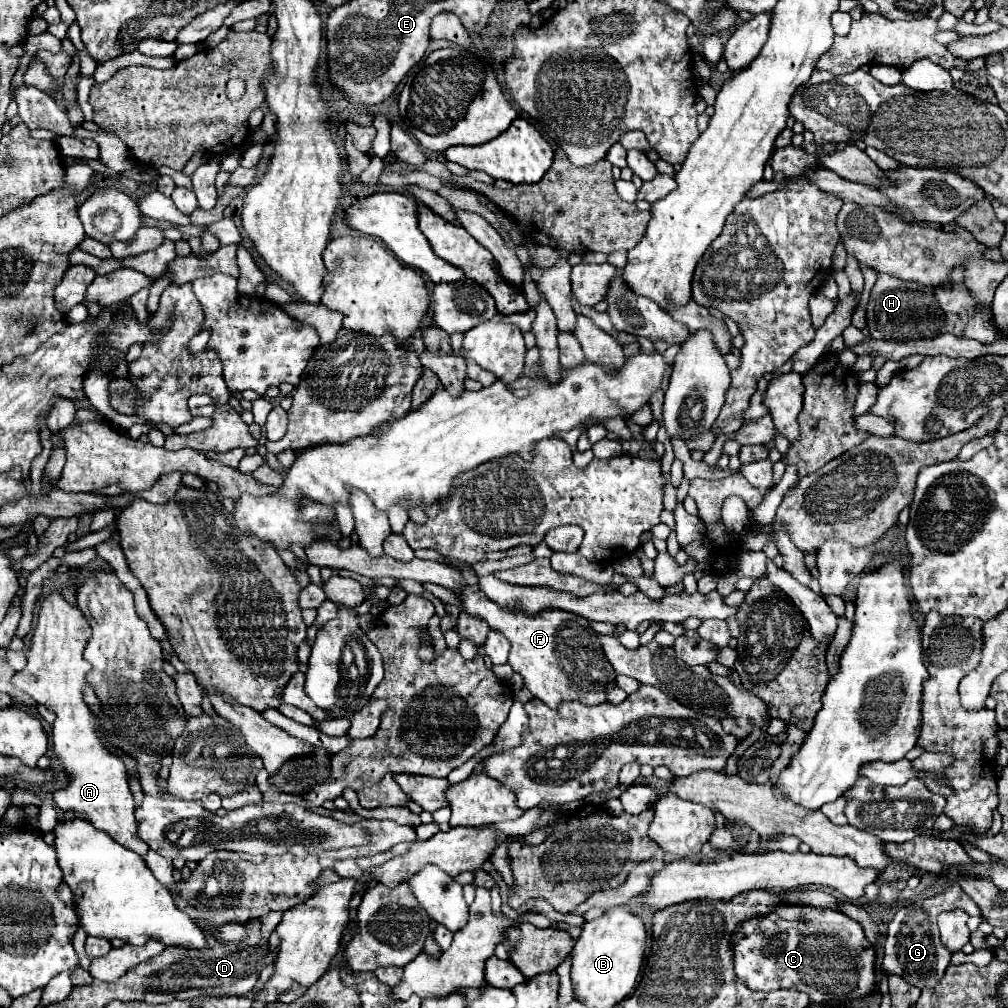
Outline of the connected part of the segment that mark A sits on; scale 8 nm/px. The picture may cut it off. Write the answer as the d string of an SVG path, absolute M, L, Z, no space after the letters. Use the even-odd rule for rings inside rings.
M49 591L39 601L37 623L27 651L27 667L17 671L11 683L57 715L53 723L53 755L69 783L65 791L53 795L55 807L77 813L93 827L109 833L123 847L143 855L149 847L137 835L133 795L127 785L125 765L101 741L97 733L97 719L83 699L83 689L89 685L87 673L91 671L91 665L83 659L89 635L91 627L85 615L77 607L71 607L59 591Z

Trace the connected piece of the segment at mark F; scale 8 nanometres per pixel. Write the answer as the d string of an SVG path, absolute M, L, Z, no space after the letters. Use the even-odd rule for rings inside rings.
M467 589L461 599L467 613L483 617L491 629L499 629L509 639L509 665L523 677L531 695L545 701L547 707L559 709L563 701L571 699L589 707L607 701L607 691L611 685L615 687L617 673L599 645L599 633L591 629L585 617L559 609L547 609L547 613L539 613L539 617L527 617L523 613L515 613L513 609L499 609L499 605L487 601L479 589Z

